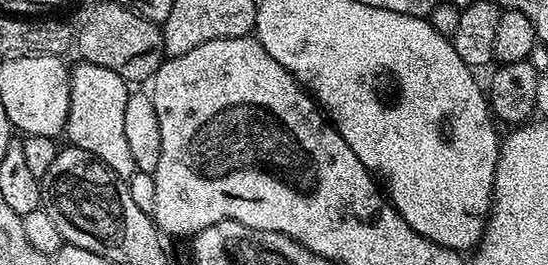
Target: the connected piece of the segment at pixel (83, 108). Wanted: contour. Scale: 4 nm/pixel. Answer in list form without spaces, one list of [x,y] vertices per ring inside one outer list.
[[[79,62],[76,68],[70,69],[71,89],[69,90],[69,114],[67,115],[67,126],[65,136],[68,136],[70,143],[76,148],[85,150],[90,156],[96,156],[113,174],[121,178],[132,176],[136,172],[133,162],[133,153],[129,150],[125,138],[125,102],[129,95],[128,81],[123,80],[113,70],[105,70],[105,66]]]

